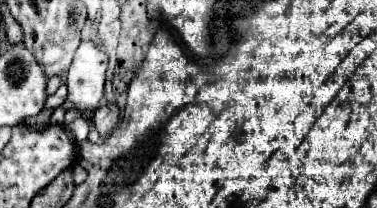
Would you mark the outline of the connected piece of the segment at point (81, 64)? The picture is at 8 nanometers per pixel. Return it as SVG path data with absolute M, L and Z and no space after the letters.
M82 41L66 75L68 99L82 109L94 109L104 97L108 57L92 41Z

